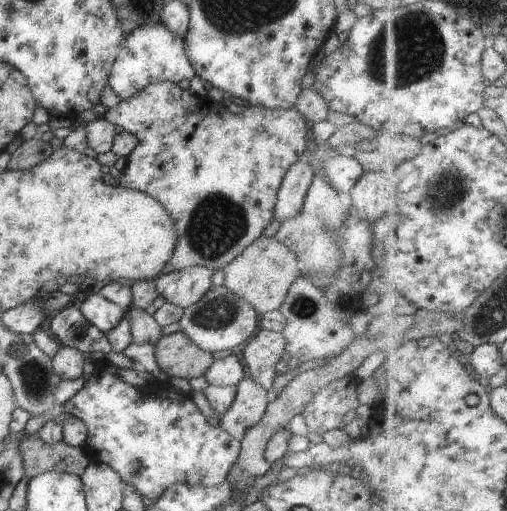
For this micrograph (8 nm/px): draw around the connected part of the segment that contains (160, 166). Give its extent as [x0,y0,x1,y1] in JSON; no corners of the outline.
[101,81,306,273]

